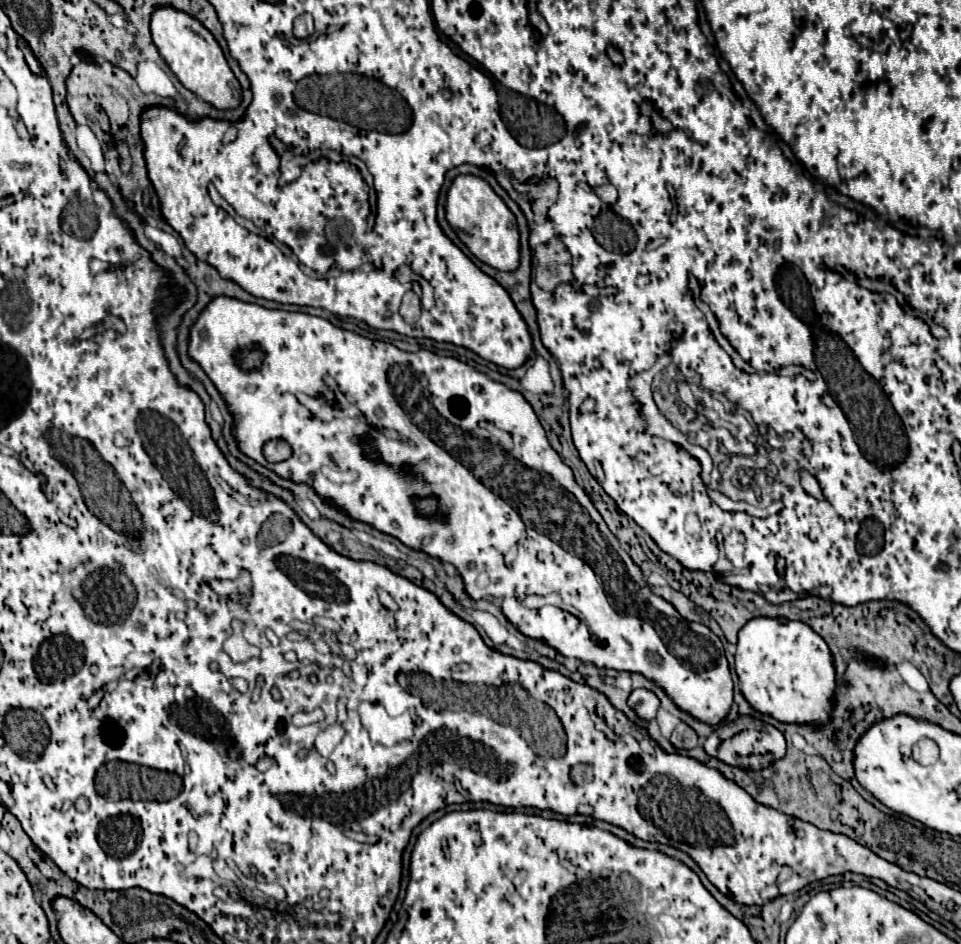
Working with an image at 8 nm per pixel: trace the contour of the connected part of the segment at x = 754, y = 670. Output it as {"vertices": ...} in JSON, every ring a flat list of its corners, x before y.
{"vertices":[[754,618,738,633,736,644,736,674,740,678,740,690,754,710,770,714,780,722,800,724,824,724,832,716,832,692,834,692,834,664,826,642,804,622,783,618]]}

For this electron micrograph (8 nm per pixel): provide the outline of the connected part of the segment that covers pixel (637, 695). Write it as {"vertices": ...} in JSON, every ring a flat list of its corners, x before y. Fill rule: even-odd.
{"vertices":[[636,688,630,698,628,698,628,704,636,710,636,714,640,718,646,718,650,720,652,716,656,716,658,708,660,708,660,700,658,696,652,692,652,690,646,690,646,688]]}

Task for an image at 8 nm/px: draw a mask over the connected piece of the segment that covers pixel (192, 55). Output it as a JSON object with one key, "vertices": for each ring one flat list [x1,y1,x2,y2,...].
{"vertices":[[166,6,154,12,150,30,160,56,166,60,166,64,170,66,170,70,182,82,184,88,188,88,200,100,212,104,218,110,230,110,240,106,240,100,242,100,240,82,232,74,218,42,198,20,194,20,192,16,180,10]]}

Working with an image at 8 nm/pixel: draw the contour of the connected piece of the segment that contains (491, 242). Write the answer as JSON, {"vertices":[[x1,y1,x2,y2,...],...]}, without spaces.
{"vertices":[[458,176,454,180,446,198,446,218,458,238,480,262,506,272,516,270,516,266,520,266,520,234,516,216,482,178]]}

